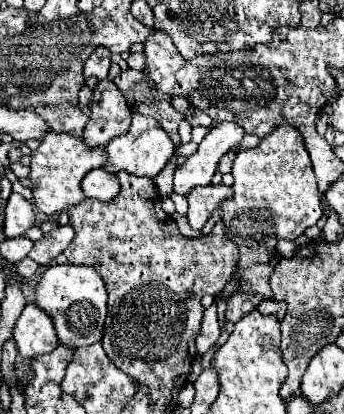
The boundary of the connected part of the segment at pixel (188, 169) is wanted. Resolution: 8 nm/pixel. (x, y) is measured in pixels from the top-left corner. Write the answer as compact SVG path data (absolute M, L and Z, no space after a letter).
M231 121L217 123L203 137L197 153L193 153L189 159L185 159L181 167L175 169L173 191L179 195L187 195L193 187L209 185L219 159L225 153L235 151L243 137L245 137L245 129L241 125Z

